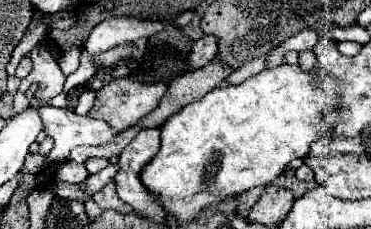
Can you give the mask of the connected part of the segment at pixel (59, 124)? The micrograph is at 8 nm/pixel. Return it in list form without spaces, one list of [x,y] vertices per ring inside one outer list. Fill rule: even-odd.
[[[40,106],[38,112],[44,122],[42,130],[54,138],[54,150],[46,156],[50,162],[66,160],[74,146],[108,144],[108,140],[116,136],[116,132],[112,132],[102,120],[88,120],[88,116],[76,116],[66,108]]]

